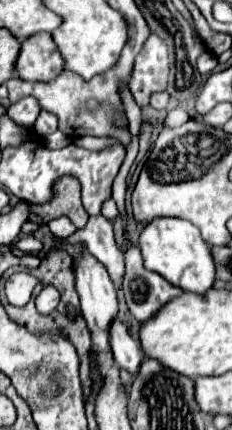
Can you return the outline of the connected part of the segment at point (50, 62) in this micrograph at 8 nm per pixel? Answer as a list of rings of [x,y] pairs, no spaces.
[[[39,32],[27,38],[17,58],[17,76],[33,82],[47,82],[65,70],[65,60],[57,50],[49,32]]]

